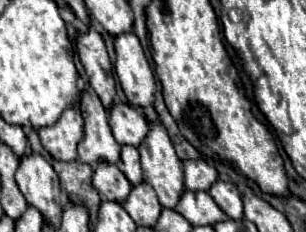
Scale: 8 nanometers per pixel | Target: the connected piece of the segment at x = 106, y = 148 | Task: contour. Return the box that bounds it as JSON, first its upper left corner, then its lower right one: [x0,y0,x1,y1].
[78,91,120,163]

